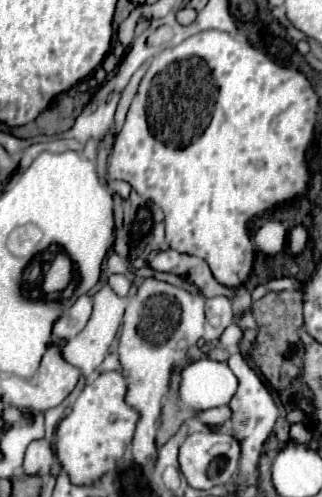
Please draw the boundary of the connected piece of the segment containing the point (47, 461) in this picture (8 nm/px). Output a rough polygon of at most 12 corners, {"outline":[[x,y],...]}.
{"outline":[[34,440],[26,448],[24,472],[46,476],[54,452],[46,440]]}

